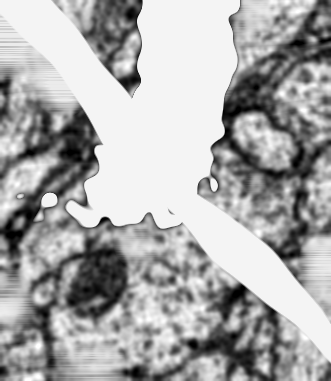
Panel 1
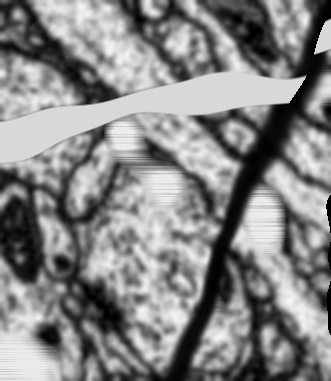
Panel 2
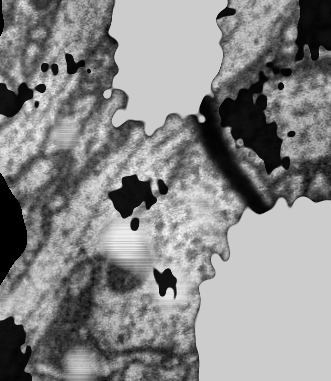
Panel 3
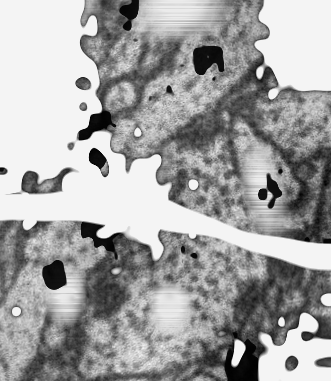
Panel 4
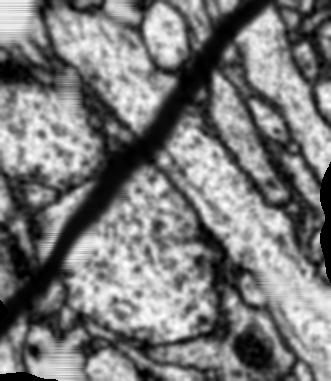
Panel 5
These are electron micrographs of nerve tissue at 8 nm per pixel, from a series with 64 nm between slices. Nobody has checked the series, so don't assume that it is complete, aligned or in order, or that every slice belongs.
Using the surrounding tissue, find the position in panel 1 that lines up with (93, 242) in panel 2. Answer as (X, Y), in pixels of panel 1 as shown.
(273, 207)

